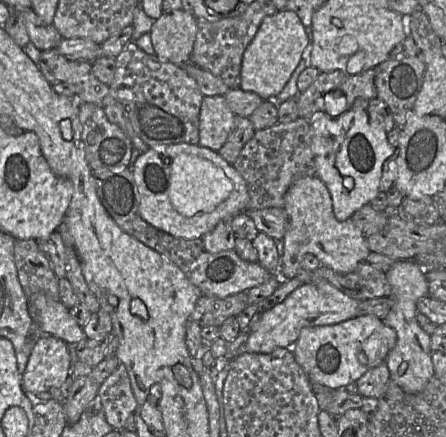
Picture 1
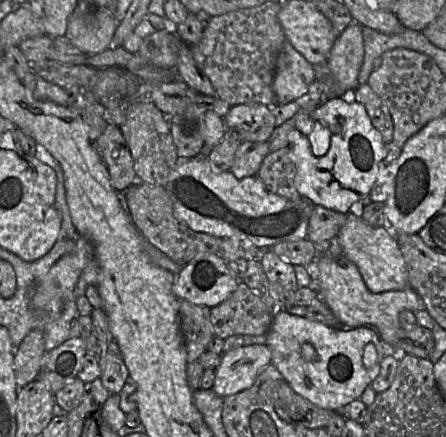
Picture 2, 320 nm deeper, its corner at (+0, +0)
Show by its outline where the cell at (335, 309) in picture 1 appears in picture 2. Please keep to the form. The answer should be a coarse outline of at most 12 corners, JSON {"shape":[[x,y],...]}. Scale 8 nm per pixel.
{"shape":[[267,344],[225,352],[212,389],[246,390],[271,361]]}

